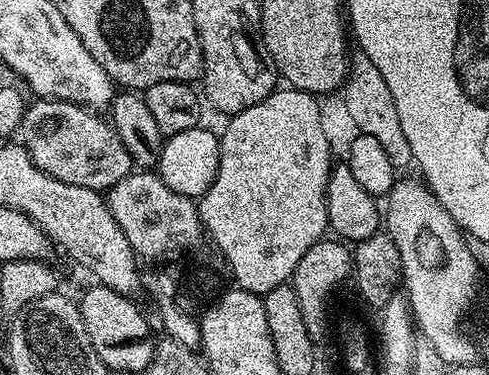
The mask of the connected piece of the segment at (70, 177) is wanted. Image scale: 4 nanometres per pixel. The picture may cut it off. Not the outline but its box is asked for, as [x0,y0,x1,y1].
[20,99,134,192]

